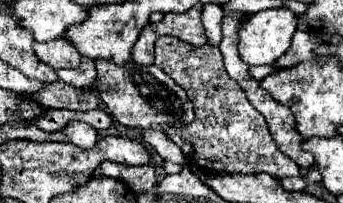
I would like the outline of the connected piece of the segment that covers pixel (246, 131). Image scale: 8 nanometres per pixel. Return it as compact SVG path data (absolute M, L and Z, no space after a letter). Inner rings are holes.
M160 36L154 47L154 61L154 64L160 66L172 80L176 80L176 84L182 84L188 98L196 106L196 118L192 124L188 124L184 128L166 130L168 138L172 138L172 142L176 142L182 148L186 162L190 166L196 166L196 168L208 170L208 172L218 172L218 174L266 172L278 180L300 174L300 168L274 142L264 116L248 102L244 90L226 74L223 56L218 46L206 44L206 46L195 47L177 38L172 38L172 36Z

